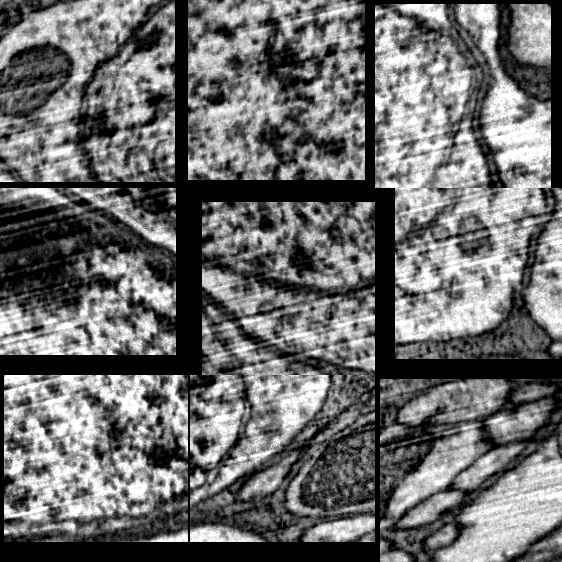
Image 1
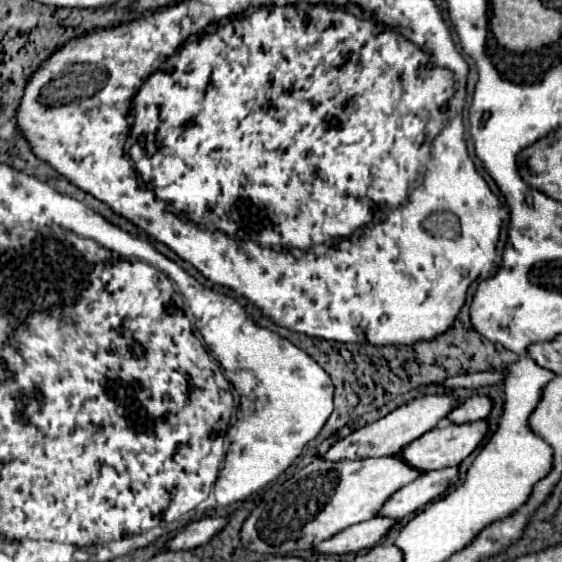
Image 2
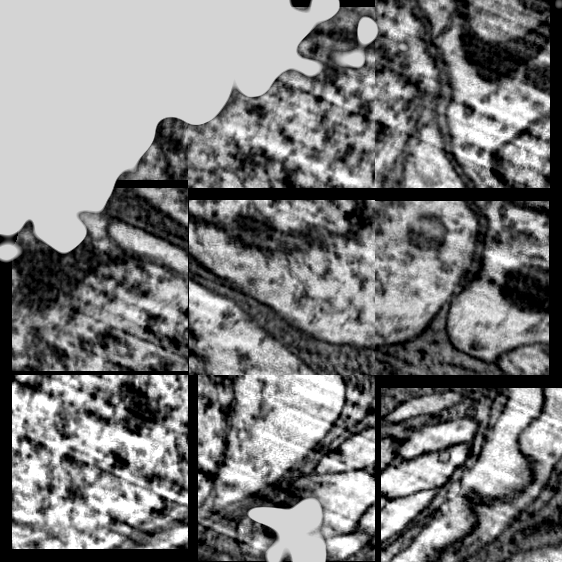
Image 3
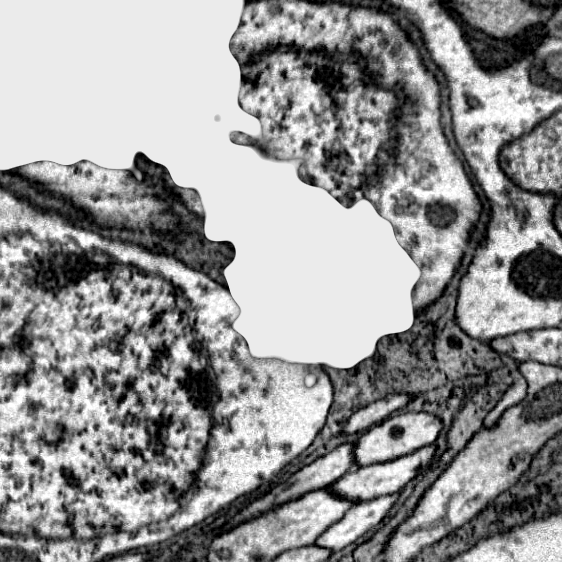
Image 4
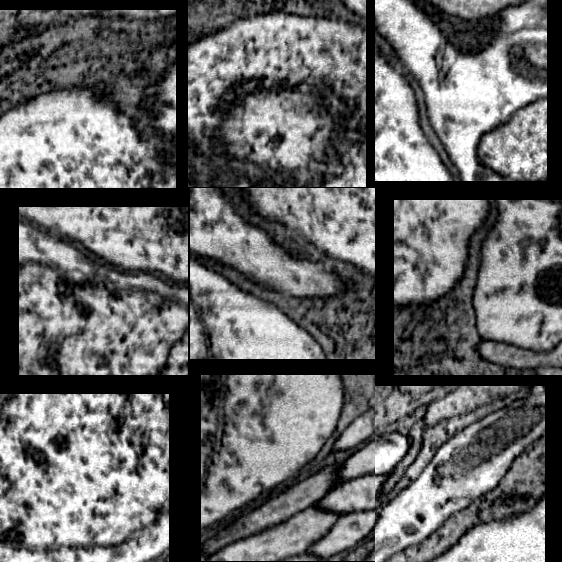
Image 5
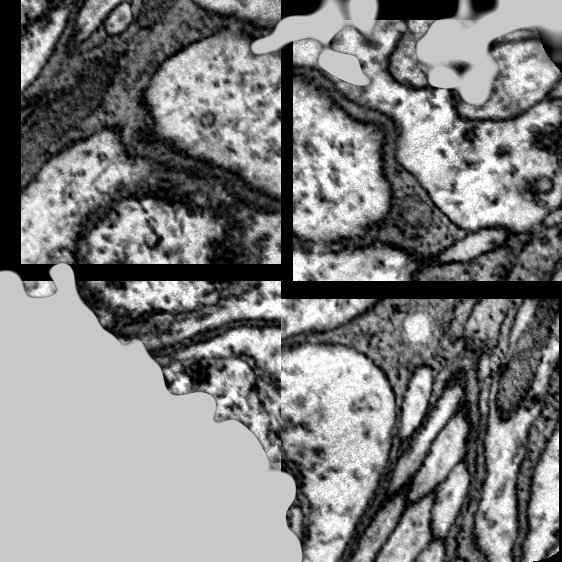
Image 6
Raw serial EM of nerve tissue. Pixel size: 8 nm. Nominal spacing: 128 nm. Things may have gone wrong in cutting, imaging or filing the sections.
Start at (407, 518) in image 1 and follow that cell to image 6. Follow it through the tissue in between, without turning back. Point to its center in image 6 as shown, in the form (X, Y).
(433, 559)

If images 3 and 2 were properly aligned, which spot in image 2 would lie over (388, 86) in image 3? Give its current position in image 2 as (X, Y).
(400, 86)

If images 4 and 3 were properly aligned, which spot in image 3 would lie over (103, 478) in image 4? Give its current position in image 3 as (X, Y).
(115, 464)

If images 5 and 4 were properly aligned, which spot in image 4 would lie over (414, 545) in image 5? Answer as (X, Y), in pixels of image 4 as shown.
(432, 534)

